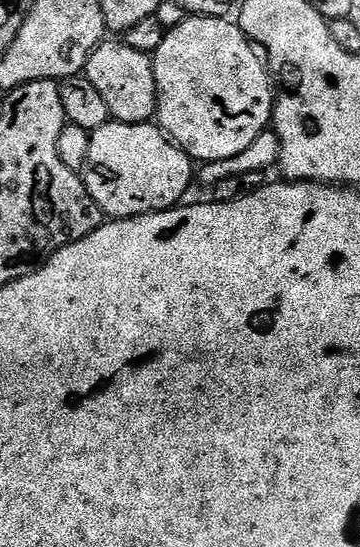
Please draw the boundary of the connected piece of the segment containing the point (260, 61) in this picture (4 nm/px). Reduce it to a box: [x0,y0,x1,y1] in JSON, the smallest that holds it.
[151,16,275,162]

